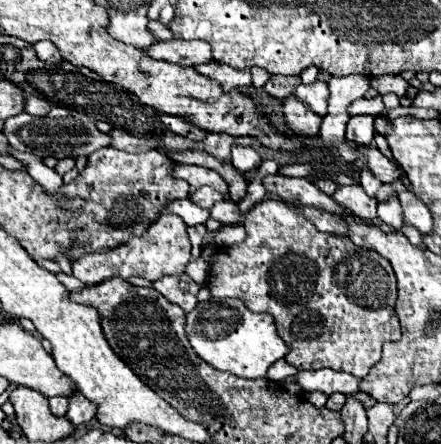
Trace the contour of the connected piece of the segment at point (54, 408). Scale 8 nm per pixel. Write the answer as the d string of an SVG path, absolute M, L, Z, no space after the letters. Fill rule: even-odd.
M65 396L49 398L49 406L51 406L51 412L53 412L55 416L65 416L65 414L67 414L67 398L65 398Z

